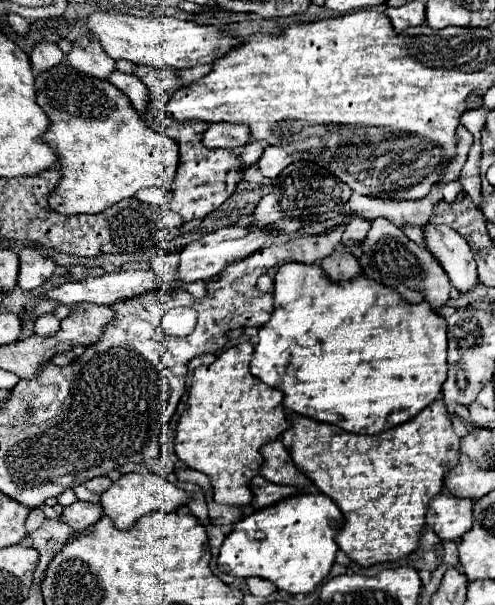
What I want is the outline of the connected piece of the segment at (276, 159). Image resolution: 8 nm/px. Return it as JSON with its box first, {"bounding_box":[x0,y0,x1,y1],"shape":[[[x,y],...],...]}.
{"bounding_box":[258,146,292,178],"shape":[[[268,146],[258,162],[262,176],[266,178],[276,178],[288,164],[292,164],[292,156],[278,146]]]}

